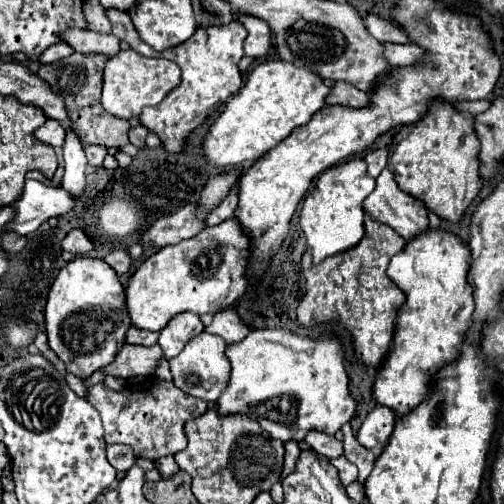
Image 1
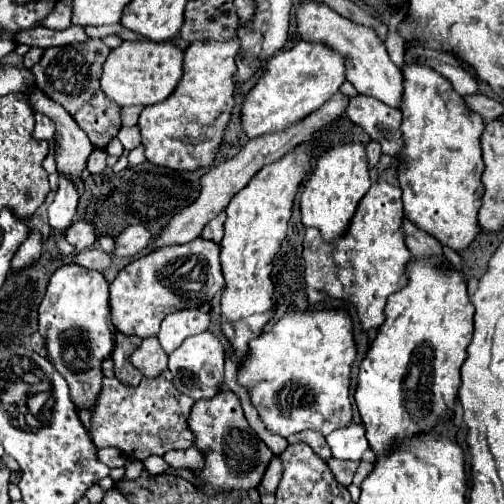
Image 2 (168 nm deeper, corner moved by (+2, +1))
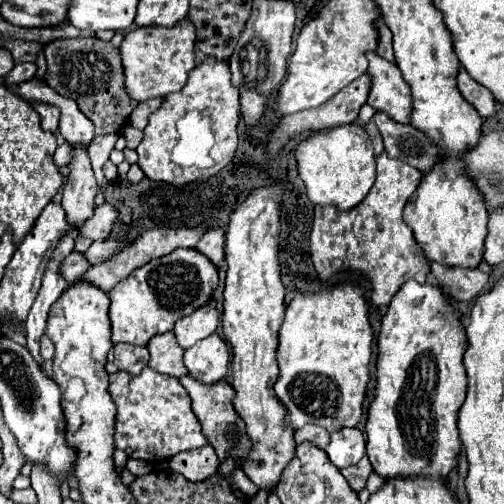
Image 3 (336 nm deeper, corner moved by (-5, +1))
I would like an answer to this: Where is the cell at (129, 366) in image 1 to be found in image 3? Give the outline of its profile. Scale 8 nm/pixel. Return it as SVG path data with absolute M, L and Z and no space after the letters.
M162 333L152 337L148 343L148 351L150 351L148 365L154 371L176 379L180 379L182 375L188 375L188 369L184 369L184 363L182 363L184 349L178 345L174 333Z

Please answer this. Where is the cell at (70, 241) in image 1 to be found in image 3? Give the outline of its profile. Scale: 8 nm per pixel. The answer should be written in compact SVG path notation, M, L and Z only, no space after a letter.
M102 203L102 205L96 207L94 217L88 219L86 225L80 229L80 235L82 237L90 237L92 241L108 239L116 217L118 217L118 211L110 203Z

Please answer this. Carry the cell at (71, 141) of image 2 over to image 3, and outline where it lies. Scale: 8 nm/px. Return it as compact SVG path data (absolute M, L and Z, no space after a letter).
M74 149L74 159L68 165L70 177L68 185L64 185L62 207L66 211L66 219L72 227L80 229L86 219L94 213L94 197L98 193L98 183L94 179L90 159L86 149Z

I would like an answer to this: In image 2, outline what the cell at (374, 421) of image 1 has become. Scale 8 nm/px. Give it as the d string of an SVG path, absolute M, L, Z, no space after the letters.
M363 423L341 427L333 433L329 433L325 439L333 451L333 457L337 457L337 459L359 461L361 455L365 453L365 449L369 447Z

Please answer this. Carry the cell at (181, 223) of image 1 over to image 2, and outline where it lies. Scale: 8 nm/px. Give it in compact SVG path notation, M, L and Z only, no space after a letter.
M131 225L131 227L127 227L127 229L115 239L117 249L115 249L113 255L119 255L119 257L137 255L137 253L141 253L141 251L147 249L147 245L149 245L149 241L151 241L153 237L155 237L155 235L153 235L147 227L143 227L143 225Z

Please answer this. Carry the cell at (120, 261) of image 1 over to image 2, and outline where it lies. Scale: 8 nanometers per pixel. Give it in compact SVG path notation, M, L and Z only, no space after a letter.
M89 249L89 251L81 251L77 253L75 261L77 265L83 265L87 269L95 269L95 271L103 271L109 269L113 263L113 257L109 253L105 253L103 249Z

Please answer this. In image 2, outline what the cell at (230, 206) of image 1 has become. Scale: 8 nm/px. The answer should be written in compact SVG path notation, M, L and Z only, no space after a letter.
M221 211L215 219L211 219L205 227L203 227L203 233L201 237L205 239L213 239L213 241L221 241L223 239L223 223L225 223L225 211Z

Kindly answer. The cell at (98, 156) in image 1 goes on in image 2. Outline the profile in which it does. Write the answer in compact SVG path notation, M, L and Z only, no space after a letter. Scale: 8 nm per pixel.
M95 149L87 159L89 173L103 173L105 171L105 159L107 159L107 151L105 149Z

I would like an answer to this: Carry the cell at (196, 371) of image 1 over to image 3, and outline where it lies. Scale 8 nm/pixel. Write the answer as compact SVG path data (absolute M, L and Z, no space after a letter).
M218 333L198 341L184 353L184 365L190 375L202 383L214 383L226 377L230 363L228 345L220 339Z

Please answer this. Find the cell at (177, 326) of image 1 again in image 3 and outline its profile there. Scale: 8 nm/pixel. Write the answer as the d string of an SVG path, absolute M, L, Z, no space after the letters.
M204 305L196 309L192 315L180 319L176 323L176 339L182 349L192 347L196 341L212 335L218 327L218 311L212 305Z

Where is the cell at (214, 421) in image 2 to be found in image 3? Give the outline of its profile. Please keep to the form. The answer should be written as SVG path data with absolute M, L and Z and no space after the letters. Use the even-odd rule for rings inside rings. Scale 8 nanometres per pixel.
M186 375L180 379L180 383L184 385L184 389L188 391L190 399L192 399L192 409L198 417L198 421L202 423L202 431L206 433L206 439L210 441L210 445L214 447L216 455L224 461L226 455L230 455L236 465L242 463L242 457L248 455L250 449L250 441L246 435L246 425L240 421L240 417L236 417L236 411L232 409L232 397L234 397L234 389L228 381L216 381L212 385L202 385L198 379ZM234 423L234 425L228 425Z

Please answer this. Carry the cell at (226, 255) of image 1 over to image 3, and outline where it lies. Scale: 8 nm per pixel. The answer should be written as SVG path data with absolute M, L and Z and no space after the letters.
M176 249L170 255L154 259L144 267L136 269L130 277L122 279L110 289L110 323L112 323L112 343L132 343L132 345L148 345L150 337L172 331L174 323L192 311L200 309L208 303L212 291L218 287L218 269L196 249Z

